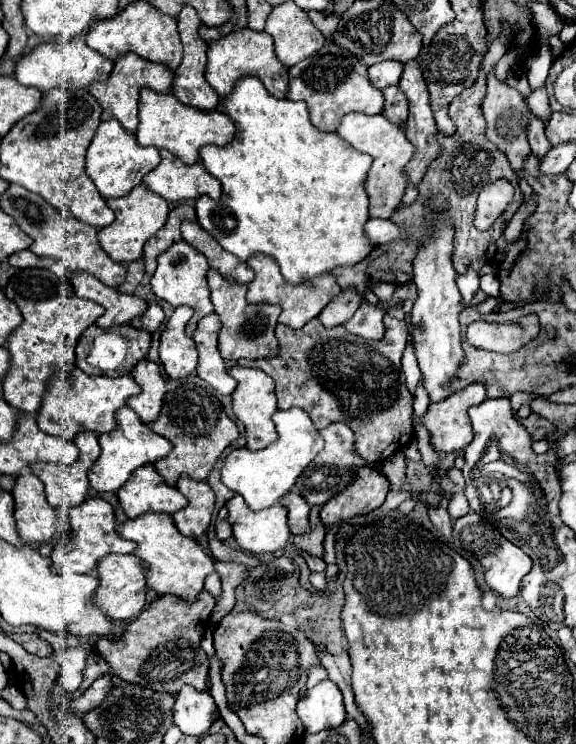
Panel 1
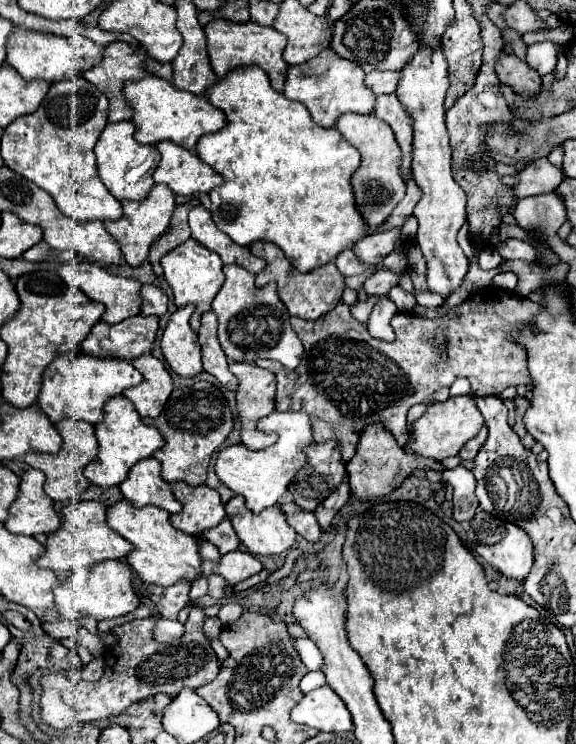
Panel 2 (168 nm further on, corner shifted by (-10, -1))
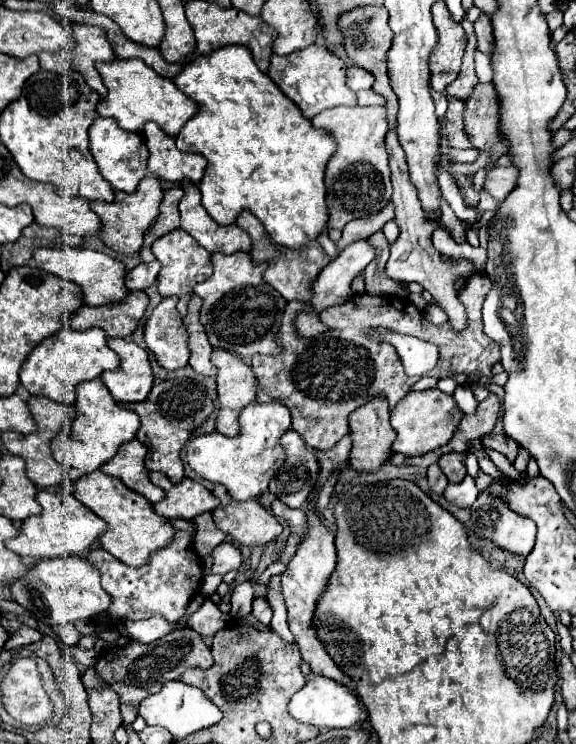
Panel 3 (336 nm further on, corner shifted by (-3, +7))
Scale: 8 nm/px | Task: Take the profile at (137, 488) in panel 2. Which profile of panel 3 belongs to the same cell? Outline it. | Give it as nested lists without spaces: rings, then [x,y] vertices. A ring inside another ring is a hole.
[[[129,440],[127,444],[119,446],[119,452],[109,460],[109,464],[103,464],[103,472],[119,478],[127,488],[133,492],[145,496],[151,504],[163,500],[165,492],[151,484],[149,472],[143,464],[143,458],[147,454],[147,448],[139,440]]]

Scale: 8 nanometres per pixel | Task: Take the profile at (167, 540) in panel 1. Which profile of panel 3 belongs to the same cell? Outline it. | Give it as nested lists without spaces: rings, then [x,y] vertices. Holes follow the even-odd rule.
[[[99,472],[83,474],[73,484],[63,486],[61,494],[75,496],[81,504],[85,504],[89,510],[93,510],[101,520],[107,522],[107,530],[97,536],[101,548],[105,548],[109,554],[119,558],[121,562],[129,566],[143,566],[149,560],[149,554],[157,548],[163,548],[171,542],[175,528],[161,516],[157,516],[151,508],[149,500],[143,500],[141,494],[129,490],[121,480],[115,480],[113,476]]]

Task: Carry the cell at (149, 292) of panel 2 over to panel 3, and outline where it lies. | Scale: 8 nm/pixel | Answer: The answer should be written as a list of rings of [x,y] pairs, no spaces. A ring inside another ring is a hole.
[[[157,260],[149,262],[149,264],[137,264],[133,270],[127,272],[125,276],[125,286],[129,290],[145,290],[149,284],[153,284],[157,280],[161,264]]]

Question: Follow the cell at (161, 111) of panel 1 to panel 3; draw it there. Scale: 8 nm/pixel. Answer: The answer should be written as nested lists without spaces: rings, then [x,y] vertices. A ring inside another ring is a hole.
[[[115,58],[113,62],[97,64],[97,70],[101,72],[101,80],[107,86],[107,96],[99,100],[97,114],[117,120],[123,130],[137,132],[145,122],[155,122],[169,136],[177,136],[181,126],[197,112],[197,106],[191,102],[191,98],[187,98],[171,80],[161,78],[155,70],[147,68],[147,64],[141,60]]]

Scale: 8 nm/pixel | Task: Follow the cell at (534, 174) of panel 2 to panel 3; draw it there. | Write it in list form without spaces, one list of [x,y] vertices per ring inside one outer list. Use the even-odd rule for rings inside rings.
[[[497,166],[497,168],[491,168],[487,172],[487,180],[485,180],[485,190],[495,198],[495,200],[503,200],[511,188],[515,188],[515,182],[517,182],[517,168],[513,166]]]

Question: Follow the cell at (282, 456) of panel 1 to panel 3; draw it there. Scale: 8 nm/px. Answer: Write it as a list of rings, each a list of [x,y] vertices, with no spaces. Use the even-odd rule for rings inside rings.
[[[253,402],[251,406],[243,408],[243,412],[239,414],[241,432],[237,436],[227,438],[219,432],[193,436],[185,446],[187,464],[201,478],[215,484],[223,484],[233,500],[257,498],[261,492],[267,490],[277,468],[283,464],[285,452],[279,444],[279,438],[289,430],[289,426],[291,426],[291,416],[283,404]]]

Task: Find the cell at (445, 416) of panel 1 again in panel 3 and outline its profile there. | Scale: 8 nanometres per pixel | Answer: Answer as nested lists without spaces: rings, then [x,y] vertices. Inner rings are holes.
[[[437,388],[425,392],[409,392],[391,412],[391,426],[397,432],[397,438],[391,448],[393,452],[401,452],[405,456],[427,454],[451,440],[461,418],[463,412],[457,408],[453,396],[447,396]]]

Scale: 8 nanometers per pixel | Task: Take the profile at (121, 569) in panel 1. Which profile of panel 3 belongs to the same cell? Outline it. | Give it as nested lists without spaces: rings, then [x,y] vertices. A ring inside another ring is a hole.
[[[51,558],[51,560],[39,560],[33,564],[27,574],[11,584],[11,598],[23,606],[37,622],[43,622],[47,626],[55,624],[73,624],[75,620],[89,620],[93,616],[103,614],[109,604],[111,596],[101,588],[101,576],[97,568],[93,568],[85,558]]]

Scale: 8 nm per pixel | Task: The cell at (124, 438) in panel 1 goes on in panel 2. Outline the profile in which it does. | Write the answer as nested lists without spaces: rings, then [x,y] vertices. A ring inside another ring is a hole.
[[[114,396],[106,408],[104,408],[104,420],[100,424],[96,424],[96,438],[98,438],[98,456],[96,460],[92,460],[86,468],[84,468],[84,476],[102,488],[110,488],[110,486],[118,486],[122,484],[122,480],[126,480],[126,474],[130,472],[130,468],[144,458],[150,458],[158,448],[162,448],[162,444],[166,444],[166,438],[154,428],[154,426],[146,426],[142,422],[142,418],[138,416],[138,412],[134,410],[134,406],[130,404],[130,400],[126,400],[126,396]]]

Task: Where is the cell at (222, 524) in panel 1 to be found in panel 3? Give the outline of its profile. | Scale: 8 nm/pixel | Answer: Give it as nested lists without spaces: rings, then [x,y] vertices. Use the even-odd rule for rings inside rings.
[[[209,512],[195,516],[193,522],[197,524],[197,534],[195,534],[195,540],[193,540],[195,552],[199,556],[207,556],[211,552],[211,548],[215,548],[223,542],[225,534],[213,524],[213,518],[211,518]]]

